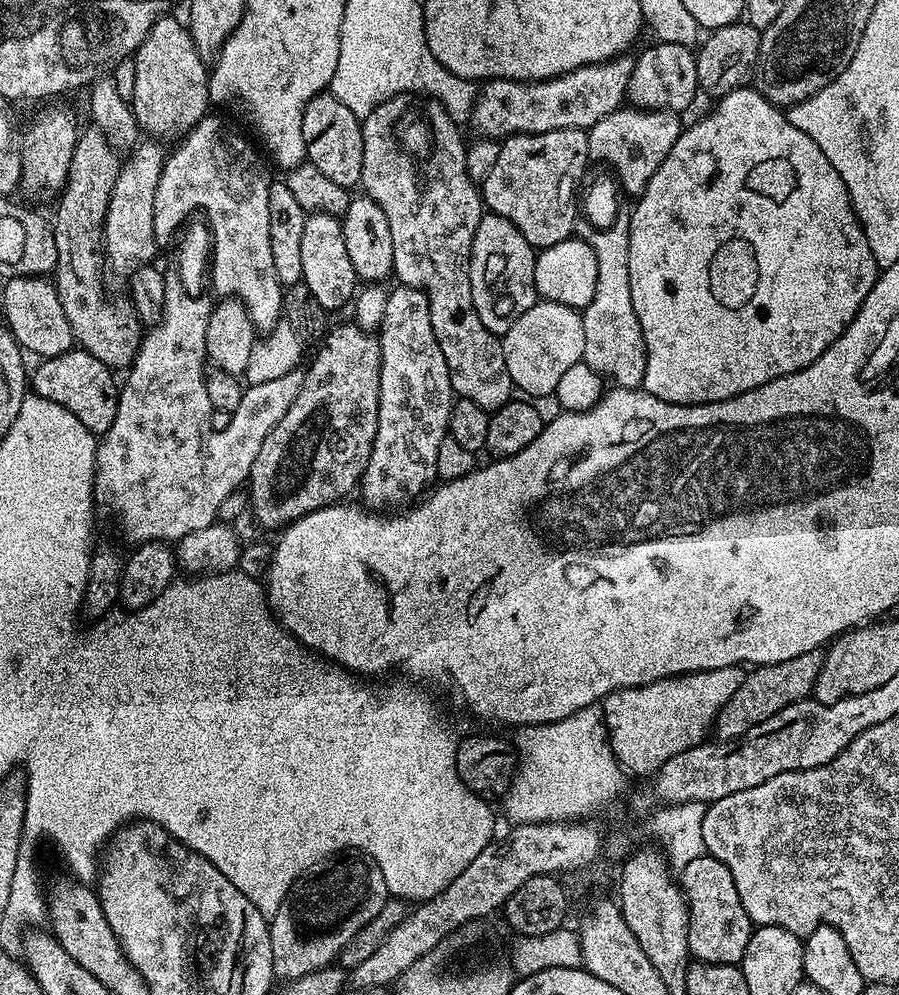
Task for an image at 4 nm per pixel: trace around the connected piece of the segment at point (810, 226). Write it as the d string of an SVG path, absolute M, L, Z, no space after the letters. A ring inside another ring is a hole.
M741 86L733 92L727 92L715 101L716 109L709 116L701 118L681 131L678 142L670 150L670 154L658 166L654 178L650 178L644 191L640 193L636 204L628 216L628 233L630 234L630 254L628 269L630 270L630 298L632 300L652 300L652 296L660 296L664 300L664 276L672 276L672 268L688 268L688 272L696 272L696 268L716 268L716 272L728 272L724 280L716 276L716 284L724 284L724 300L764 300L764 328L768 328L768 344L772 344L772 352L780 352L776 344L784 344L784 332L796 332L792 340L796 340L796 364L806 367L814 363L818 357L831 346L837 338L850 326L850 322L858 314L862 302L866 302L866 294L874 286L878 275L876 259L872 256L870 246L866 244L864 227L852 211L852 199L834 166L830 166L830 158L818 150L818 146L798 126L788 121L787 115L777 105L771 104L755 87Z

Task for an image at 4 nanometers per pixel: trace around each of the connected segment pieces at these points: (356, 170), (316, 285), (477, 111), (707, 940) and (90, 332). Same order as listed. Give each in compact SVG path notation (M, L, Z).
M325 90L308 103L302 114L302 142L306 142L306 160L313 164L331 181L347 190L360 183L362 174L361 117L350 114L342 102Z
M313 212L302 226L302 274L303 284L310 286L310 294L329 310L346 305L356 296L358 277L346 254L344 225L335 216L326 212Z
M621 54L612 60L603 60L601 64L587 64L549 80L489 79L476 93L470 125L477 137L498 141L518 134L593 128L606 118L606 114L614 114L625 103L635 65L631 55Z
M707 854L679 869L678 883L688 903L688 950L693 961L702 964L735 964L746 954L754 925L738 898L730 870L718 858Z
M95 126L81 131L70 158L68 180L59 193L56 220L51 221L57 264L54 285L58 299L70 324L74 341L98 362L113 370L132 367L140 349L142 325L131 299L111 300L104 289L106 257L102 251L104 218L110 206L110 194L120 173L121 155Z

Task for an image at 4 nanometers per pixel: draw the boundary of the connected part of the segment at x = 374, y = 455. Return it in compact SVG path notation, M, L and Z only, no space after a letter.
M403 286L392 288L378 339L378 430L366 470L360 476L358 493L367 509L392 510L419 501L433 487L437 479L438 446L449 435L454 393L442 346L438 346L434 326L430 326L430 302L425 292Z

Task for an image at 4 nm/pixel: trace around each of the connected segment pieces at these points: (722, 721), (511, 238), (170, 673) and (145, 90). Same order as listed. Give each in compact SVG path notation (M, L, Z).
M817 650L798 654L798 658L786 658L786 662L753 667L745 675L742 686L738 686L734 694L730 694L730 702L726 702L726 706L722 706L722 710L716 715L715 739L720 742L735 742L754 726L766 722L766 718L774 718L774 714L786 710L786 706L809 699L822 670L823 661L824 652Z
M485 214L480 217L470 254L470 290L474 294L474 310L482 318L482 326L495 336L503 337L530 306L538 303L534 284L537 253L532 244L522 238L520 231L501 216Z
M213 572L188 579L192 581L179 580L169 584L167 590L157 600L150 602L150 606L139 610L118 610L118 648L114 652L112 664L108 664L110 672L118 672L118 674L124 670L126 664L132 664L132 672L150 678L148 688L158 688L158 692L162 696L164 720L172 720L172 736L164 742L164 752L148 752L148 800L156 800L156 808L148 808L148 820L154 824L161 824L175 840L185 844L191 852L205 856L210 863L218 866L218 870L222 870L222 874L226 874L226 878L230 878L230 882L234 882L234 886L238 886L238 890L242 890L242 894L246 894L246 898L250 898L250 902L254 902L254 906L266 918L278 914L278 906L282 906L286 894L298 877L309 872L312 867L322 863L329 856L335 856L345 850L359 850L379 866L382 870L382 878L386 878L389 897L396 897L407 902L423 902L433 900L440 892L446 890L469 866L470 862L481 853L482 849L494 840L492 808L488 805L491 803L485 797L477 796L476 793L470 791L462 782L462 778L458 778L458 766L456 765L458 736L455 736L455 731L451 727L440 728L440 724L436 724L436 720L432 720L432 716L428 716L428 708L424 708L424 704L420 704L420 696L408 696L408 700L404 700L404 696L400 696L400 692L368 692L368 688L360 688L360 684L352 684L352 680L348 680L348 676L340 676L340 672L332 672L332 668L324 668L324 664L316 664L316 660L312 660L312 656L304 656L304 652L300 652L300 648L296 648L296 644L292 644L292 640L288 640L288 636L280 636L280 632L272 632L272 620L268 620L268 616L264 616L264 604L260 604L260 592L265 585L261 581L256 581L255 575L227 576L225 572Z
M171 14L161 16L153 24L153 28L146 34L145 40L135 52L134 59L134 94L130 105L139 127L149 137L161 142L175 141L187 136L188 131L195 126L203 116L209 115L210 101L208 99L209 65L205 57L194 46L192 34L183 23L180 24Z

